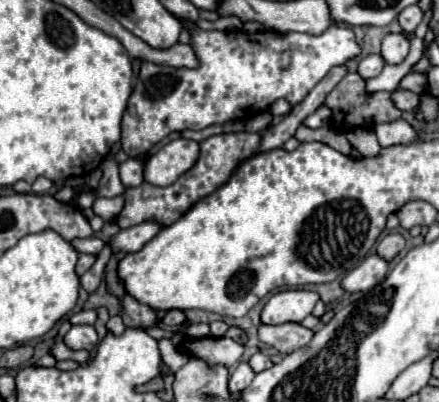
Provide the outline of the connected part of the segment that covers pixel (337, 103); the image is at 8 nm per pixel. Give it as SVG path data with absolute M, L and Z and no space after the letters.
M347 73L339 85L327 95L325 105L333 111L333 125L337 129L369 127L371 123L393 121L401 111L389 99L391 93L367 93L365 81L357 73Z

